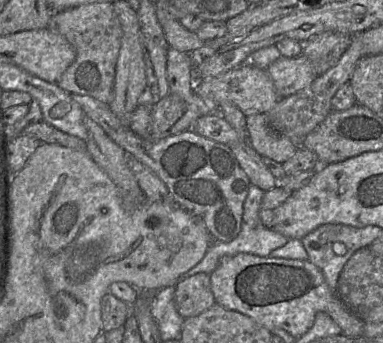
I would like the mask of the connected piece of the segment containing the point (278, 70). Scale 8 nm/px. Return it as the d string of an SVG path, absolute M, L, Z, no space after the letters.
M303 55L280 56L268 66L266 72L273 80L275 89L281 98L305 89L317 77L311 62Z

